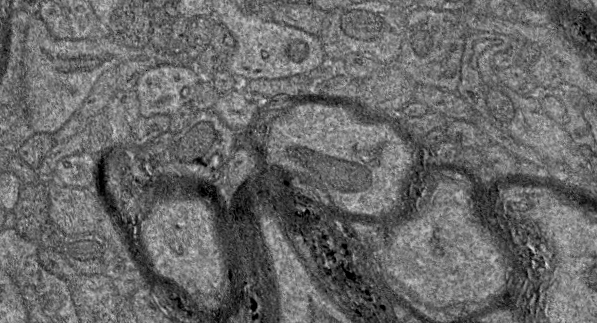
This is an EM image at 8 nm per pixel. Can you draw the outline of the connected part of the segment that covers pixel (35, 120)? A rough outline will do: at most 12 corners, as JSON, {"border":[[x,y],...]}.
{"border":[[32,16],[24,87],[35,133],[55,134],[98,78],[154,58],[189,64],[110,36],[58,39]]}

